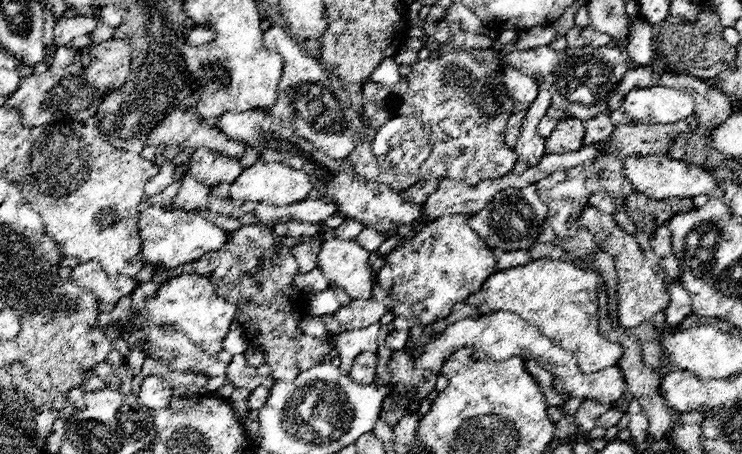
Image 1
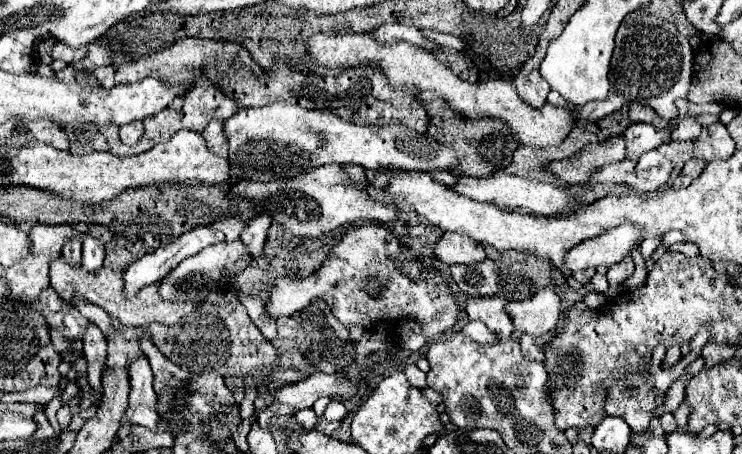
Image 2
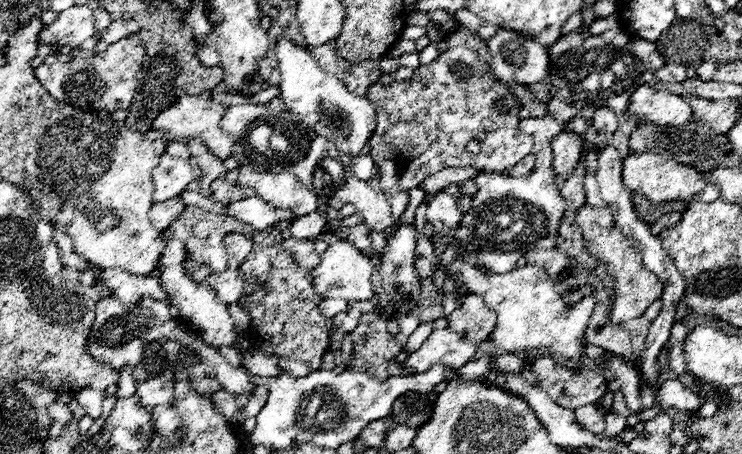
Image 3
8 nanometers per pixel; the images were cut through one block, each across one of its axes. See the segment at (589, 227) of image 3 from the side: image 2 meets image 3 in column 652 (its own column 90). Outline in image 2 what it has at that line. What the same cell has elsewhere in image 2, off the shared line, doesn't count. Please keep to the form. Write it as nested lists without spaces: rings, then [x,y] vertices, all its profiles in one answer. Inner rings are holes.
[[[56,258],[50,262],[50,286],[68,302],[72,302],[72,296],[80,294],[88,302],[94,302],[102,306],[112,318],[118,318],[124,326],[148,326],[152,322],[162,322],[162,324],[174,324],[182,316],[190,314],[196,310],[198,304],[194,302],[164,302],[156,290],[156,284],[150,284],[140,290],[138,296],[126,298],[122,292],[122,274],[124,268],[100,268],[96,274],[90,274],[88,270],[82,270],[80,266],[70,266],[62,258]]]

